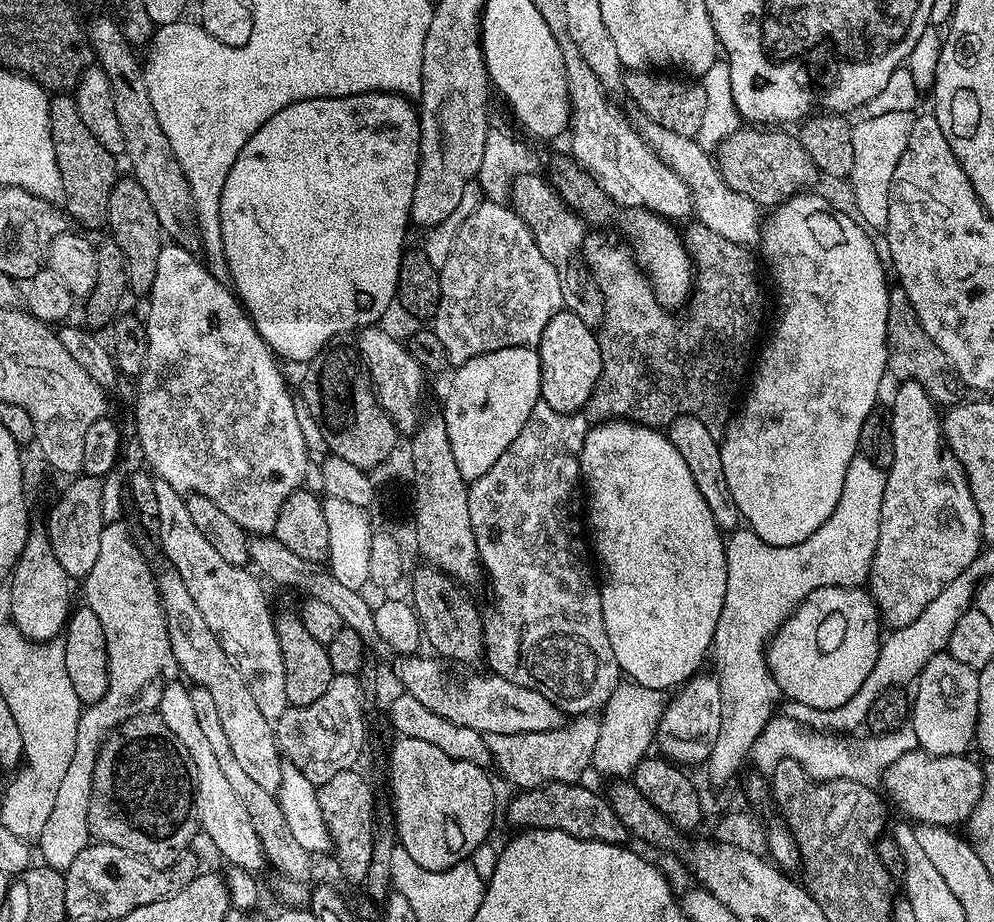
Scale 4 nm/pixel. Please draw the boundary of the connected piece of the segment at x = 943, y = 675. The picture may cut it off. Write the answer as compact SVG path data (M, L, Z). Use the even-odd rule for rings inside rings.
M942 651L922 670L920 679L915 681L916 696L910 700L910 722L914 726L914 734L918 734L920 748L931 756L962 756L973 747L976 739L976 723L978 722L978 672L966 666L966 662L958 662L958 658Z

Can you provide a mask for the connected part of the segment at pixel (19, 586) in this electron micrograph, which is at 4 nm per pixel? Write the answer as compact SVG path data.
M33 527L28 533L20 560L12 569L8 582L12 614L10 618L16 628L25 637L37 642L55 639L63 631L71 615L70 584L72 578L66 574L54 557L47 529Z

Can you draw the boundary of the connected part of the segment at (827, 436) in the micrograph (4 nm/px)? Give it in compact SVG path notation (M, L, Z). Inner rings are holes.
M816 190L797 192L769 212L772 213L767 213L762 224L758 248L764 251L768 272L780 295L780 317L760 357L759 352L755 357L750 372L752 385L748 393L746 388L738 411L728 421L720 453L726 486L747 527L770 546L794 546L806 542L834 514L834 506L842 498L846 470L850 470L850 462L858 454L862 422L877 407L876 395L888 372L886 318L890 281L884 277L885 261L882 256L880 261L865 225L839 212Z

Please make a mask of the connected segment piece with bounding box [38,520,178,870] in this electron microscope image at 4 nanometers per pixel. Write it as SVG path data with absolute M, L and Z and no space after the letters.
M116 520L105 523L102 538L98 542L98 559L90 566L87 576L83 577L83 603L94 614L98 614L98 622L102 622L102 630L106 634L106 658L108 659L108 685L106 694L98 698L98 702L87 705L78 718L78 734L74 738L74 755L70 758L70 766L66 766L66 775L58 786L58 795L54 797L54 810L50 810L50 818L46 818L46 826L38 834L40 852L44 855L43 863L49 868L67 870L70 862L82 854L82 850L90 843L88 835L88 807L92 797L94 782L94 766L105 740L125 724L131 716L140 712L156 712L160 706L162 690L166 683L164 672L168 678L177 675L176 659L170 646L170 634L166 626L166 614L160 601L160 587L157 584L157 573L152 573L152 564L144 557L142 549L136 545L132 532Z

